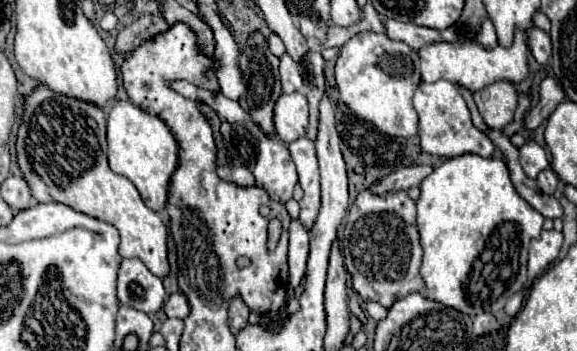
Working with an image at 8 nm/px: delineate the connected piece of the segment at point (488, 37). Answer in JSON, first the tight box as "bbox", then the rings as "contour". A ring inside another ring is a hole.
{"bbox":[473,19,497,47],"contour":[[[485,19],[481,29],[477,29],[473,33],[473,39],[479,41],[483,47],[493,47],[497,45],[497,35],[495,35],[495,27],[493,27],[493,21],[491,19]]]}

